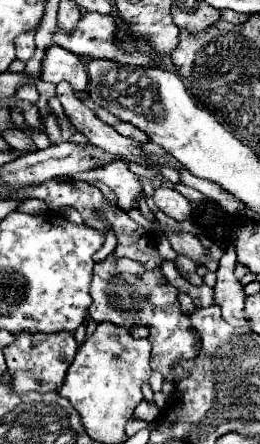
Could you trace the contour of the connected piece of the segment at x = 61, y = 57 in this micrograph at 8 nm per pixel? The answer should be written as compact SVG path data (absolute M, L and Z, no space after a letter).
M57 45L45 51L41 79L53 85L67 81L75 91L87 91L87 83L89 83L89 75L85 71L83 61L71 51L59 49Z

